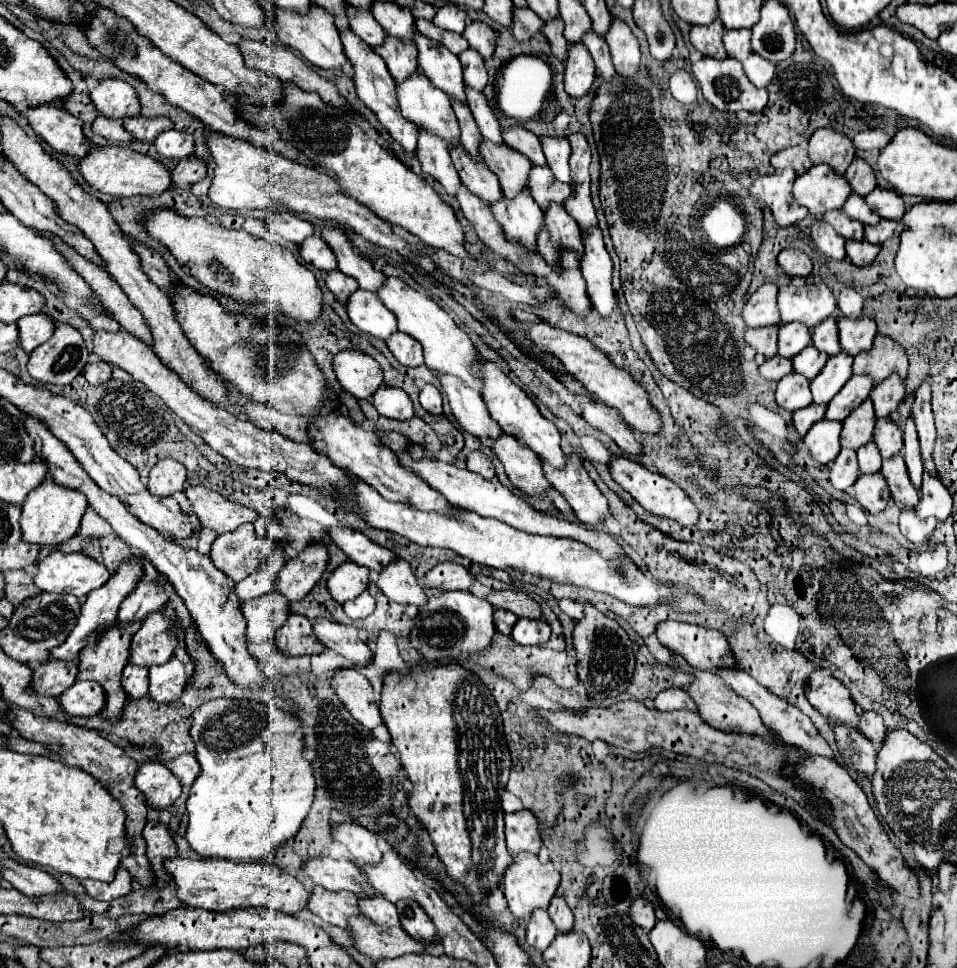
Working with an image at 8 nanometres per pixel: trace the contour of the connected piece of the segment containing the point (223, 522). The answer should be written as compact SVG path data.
M188 487L186 497L190 499L192 511L198 517L198 521L204 527L214 529L218 535L228 533L244 523L252 523L256 533L264 537L268 525L272 523L270 517L264 517L254 509L232 503L208 487Z

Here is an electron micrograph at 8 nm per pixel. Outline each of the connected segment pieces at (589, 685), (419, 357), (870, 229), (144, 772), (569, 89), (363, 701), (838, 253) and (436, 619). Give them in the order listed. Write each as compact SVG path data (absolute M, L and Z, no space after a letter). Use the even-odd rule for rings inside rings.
M588 603L584 609L584 617L576 621L572 635L574 649L578 653L578 679L584 683L590 699L616 699L620 693L624 693L632 681L636 665L632 641L626 635L626 631L620 629L620 625L614 619L608 619L604 613L600 613L594 605Z
M396 331L394 335L390 335L386 339L386 345L388 349L392 351L392 355L406 367L418 367L418 365L424 365L424 355L422 355L422 345L406 335L406 333L400 333Z
M882 219L878 225L866 225L866 229L864 229L864 239L870 241L870 243L882 245L884 241L900 235L902 231L904 231L904 225L902 225L900 221Z
M160 761L140 763L134 783L144 793L146 803L152 809L162 811L180 797L180 781Z
M572 43L566 55L566 69L564 69L564 85L566 93L574 99L584 97L594 81L594 59L584 43Z
M340 669L332 679L332 689L340 695L340 701L348 707L352 717L368 731L382 723L372 685L362 673L356 669Z
M814 219L810 225L810 235L812 235L812 241L816 243L818 251L822 251L826 257L830 257L830 259L846 257L846 251L844 251L846 239L842 235L838 235L826 221Z
M446 591L440 597L432 597L426 607L420 609L412 629L412 645L430 663L448 663L470 657L470 653L482 651L490 645L494 635L492 623L494 607L486 599L474 597L470 591Z

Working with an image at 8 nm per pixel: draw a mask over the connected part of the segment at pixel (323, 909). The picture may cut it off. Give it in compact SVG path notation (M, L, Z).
M314 887L312 897L308 901L308 909L326 923L338 925L342 929L348 927L350 917L360 915L356 895L348 891L328 891L324 887Z

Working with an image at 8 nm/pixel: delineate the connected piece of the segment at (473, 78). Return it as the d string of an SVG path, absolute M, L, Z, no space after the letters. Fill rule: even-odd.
M466 49L466 51L462 51L458 55L458 59L460 59L462 69L464 69L464 81L470 87L482 91L484 85L486 85L486 81L488 81L488 75L486 75L484 59L480 57L480 53L474 51L474 49Z

